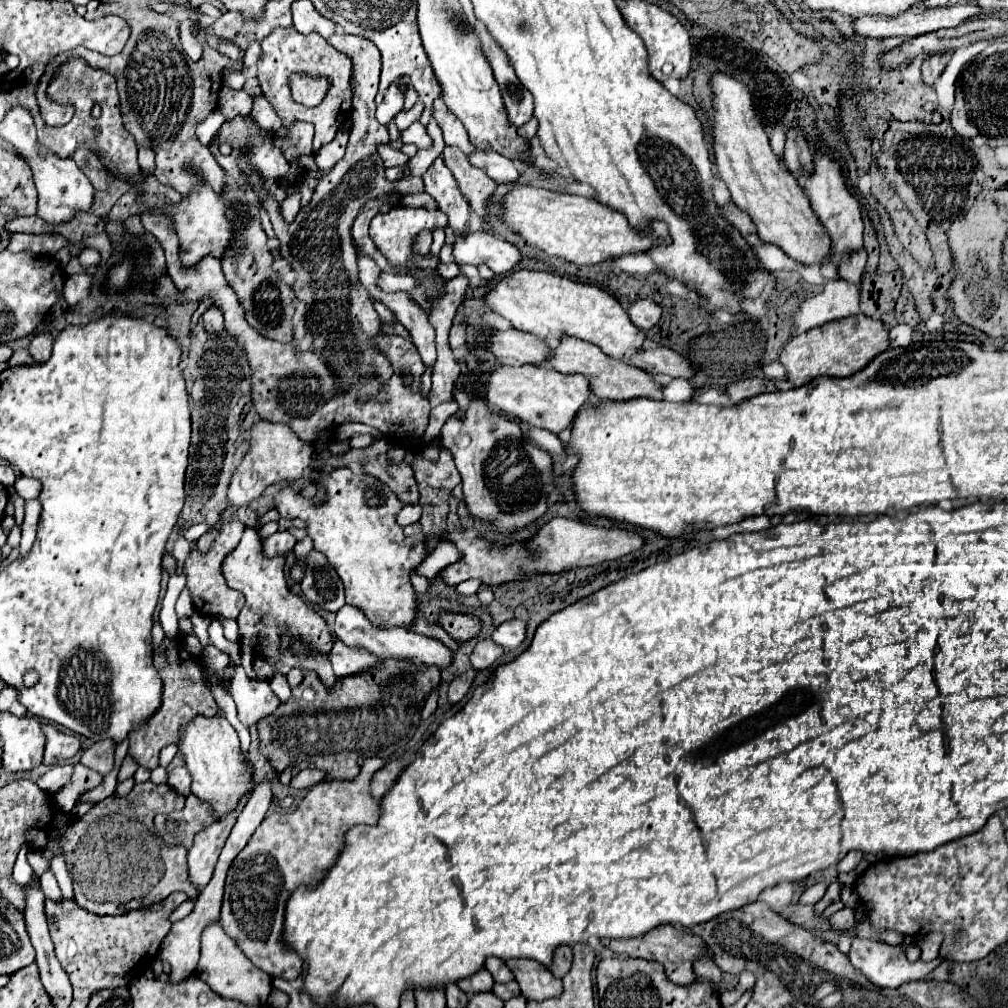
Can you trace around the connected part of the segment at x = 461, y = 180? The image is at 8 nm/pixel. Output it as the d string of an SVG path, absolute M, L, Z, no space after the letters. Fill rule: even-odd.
M449 145L445 147L443 161L447 163L453 177L457 179L461 193L475 207L477 215L483 219L483 215L485 215L483 205L485 205L485 199L493 193L495 181L491 177L487 177L487 173L483 173L483 169L473 167L467 161L467 155L455 147L449 147Z

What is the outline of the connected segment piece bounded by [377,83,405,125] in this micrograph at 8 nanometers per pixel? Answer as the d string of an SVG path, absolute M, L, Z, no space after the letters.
M393 83L393 85L387 89L387 93L385 93L385 97L383 97L383 103L381 103L379 111L377 111L377 121L383 123L383 125L387 125L387 123L391 121L391 117L397 115L397 113L403 109L403 103L405 103L405 95L403 95L401 89Z

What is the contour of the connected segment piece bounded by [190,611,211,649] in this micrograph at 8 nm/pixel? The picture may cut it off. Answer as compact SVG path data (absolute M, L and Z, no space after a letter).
M195 611L195 613L193 613L193 615L190 617L190 620L193 624L194 633L199 638L203 649L206 648L210 643L208 627L211 623L211 617L197 613L197 611Z

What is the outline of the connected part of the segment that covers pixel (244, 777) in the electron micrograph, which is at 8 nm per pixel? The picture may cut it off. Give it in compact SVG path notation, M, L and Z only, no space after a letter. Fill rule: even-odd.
M197 715L185 725L181 725L177 747L183 753L185 767L193 777L193 785L191 785L193 793L201 801L211 803L213 811L219 817L225 817L237 805L239 797L253 789L251 769L247 769L241 763L237 731L231 727L231 723L223 715L215 715L215 717Z

